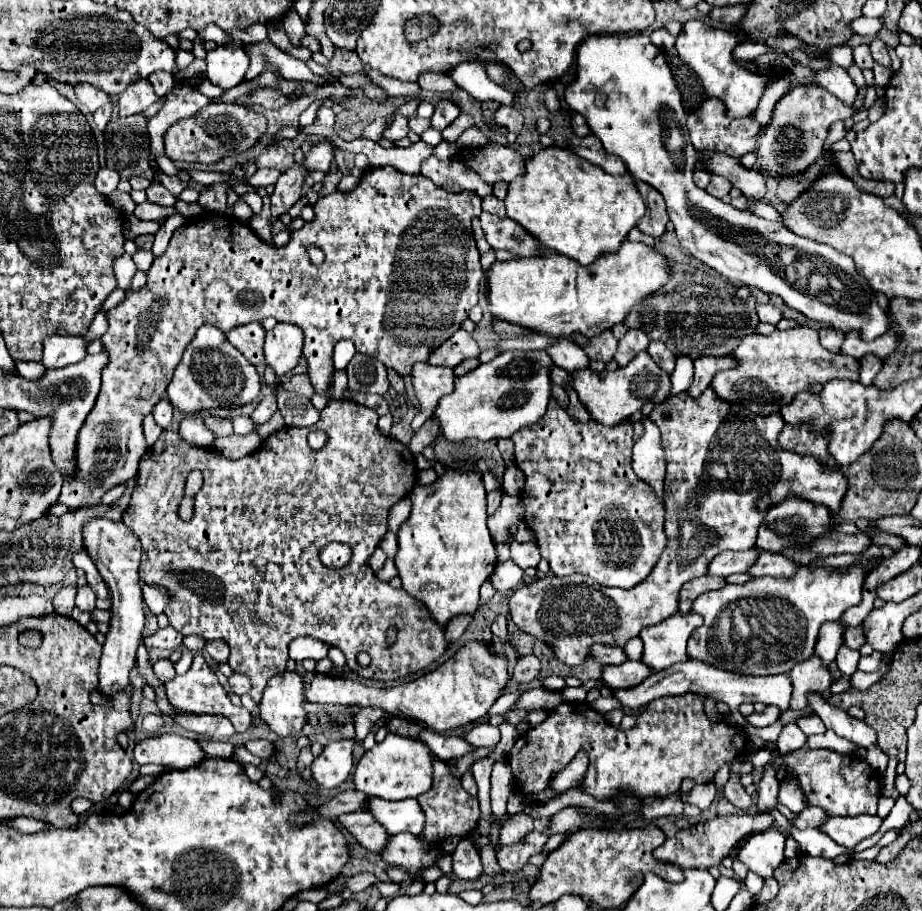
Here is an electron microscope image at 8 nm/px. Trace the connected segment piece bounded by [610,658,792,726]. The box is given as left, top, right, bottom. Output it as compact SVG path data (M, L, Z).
M688 658L686 662L680 662L676 666L670 666L660 672L652 672L644 684L638 684L636 688L610 688L612 696L622 704L622 708L640 710L642 706L648 706L652 700L662 696L678 696L684 692L694 692L704 698L712 696L718 702L726 702L732 710L732 716L736 716L736 726L742 724L742 716L738 712L738 706L742 702L762 702L762 704L774 704L780 710L788 710L790 696L792 696L792 682L788 676L744 676L736 672L724 672L722 668L716 668L714 664L704 664L702 660Z

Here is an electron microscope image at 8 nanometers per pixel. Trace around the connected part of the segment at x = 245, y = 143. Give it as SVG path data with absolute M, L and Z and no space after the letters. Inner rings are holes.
M216 102L216 106L208 106L196 116L188 120L180 120L170 126L164 134L164 150L166 156L174 162L198 162L198 164L214 164L228 154L250 150L266 132L268 120L254 112L252 108L244 108L238 104Z

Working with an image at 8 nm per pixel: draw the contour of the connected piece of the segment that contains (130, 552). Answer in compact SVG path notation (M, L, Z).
M96 518L84 526L84 546L92 560L96 562L106 586L110 588L112 598L112 620L102 646L100 658L100 690L104 696L120 692L128 684L128 674L136 662L136 648L144 630L144 606L142 606L142 588L138 586L138 566L140 566L142 548L134 532L122 522L112 522L106 518Z

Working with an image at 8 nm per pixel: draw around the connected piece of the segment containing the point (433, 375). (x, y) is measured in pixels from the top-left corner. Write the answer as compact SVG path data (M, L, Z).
M428 362L414 364L410 376L412 376L416 396L422 404L420 414L416 414L411 422L412 430L418 430L432 416L440 398L454 392L456 376L452 368L438 368Z

